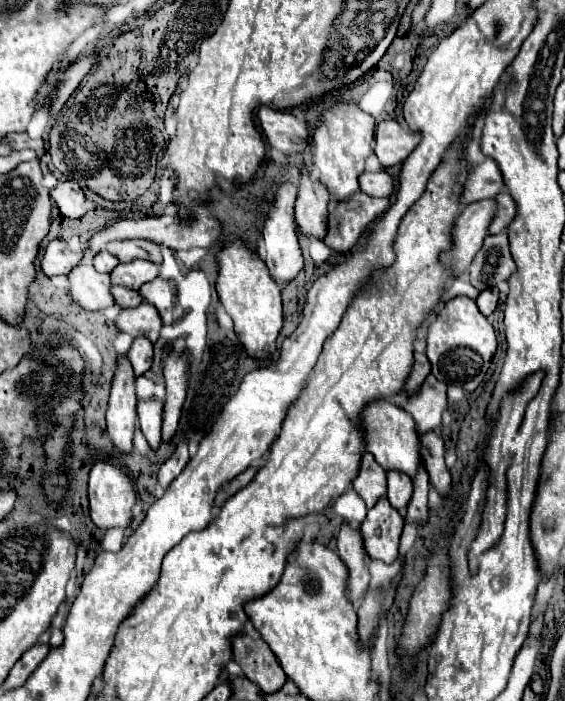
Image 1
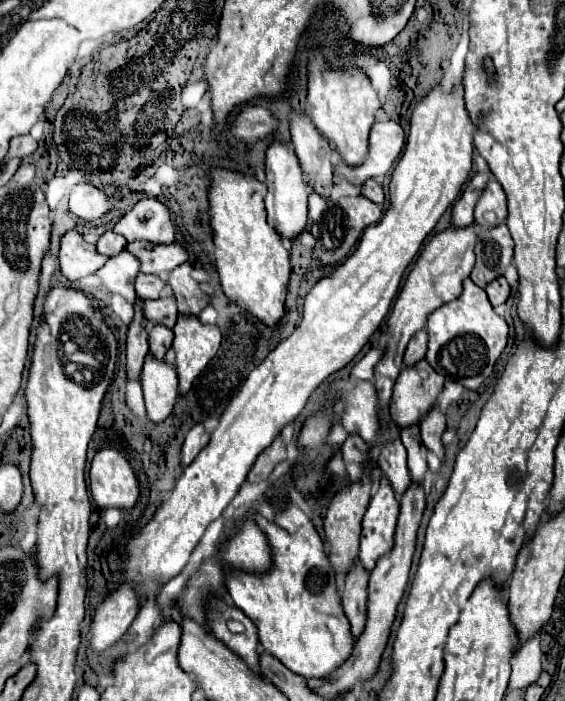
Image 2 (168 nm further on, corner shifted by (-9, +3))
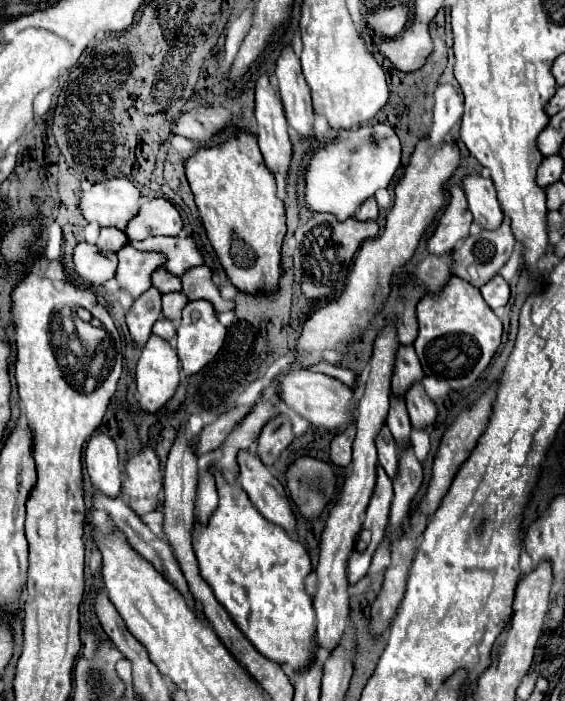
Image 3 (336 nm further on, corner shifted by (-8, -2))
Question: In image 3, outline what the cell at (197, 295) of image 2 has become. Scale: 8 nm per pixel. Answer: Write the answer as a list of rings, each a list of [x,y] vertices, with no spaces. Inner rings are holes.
[[[207,266],[189,268],[181,276],[181,284],[183,284],[181,292],[187,296],[187,300],[207,300],[213,304],[217,312],[227,312],[227,310],[233,310],[235,306],[233,300],[221,298],[217,286],[211,282],[211,270]]]

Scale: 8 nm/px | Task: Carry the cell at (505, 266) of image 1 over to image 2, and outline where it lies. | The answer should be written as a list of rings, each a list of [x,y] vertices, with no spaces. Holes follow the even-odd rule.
[[[502,223],[498,227],[484,229],[478,235],[474,253],[476,253],[476,265],[474,271],[470,273],[470,279],[478,287],[484,287],[496,277],[500,277],[504,269],[512,263],[514,241],[510,237],[508,227]]]

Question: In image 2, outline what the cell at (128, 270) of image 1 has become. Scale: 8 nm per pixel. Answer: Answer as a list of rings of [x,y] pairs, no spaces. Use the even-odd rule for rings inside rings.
[[[134,241],[134,243],[128,243],[126,249],[140,259],[140,263],[142,263],[140,271],[152,273],[152,275],[170,273],[172,269],[176,269],[178,265],[188,261],[188,251],[178,243],[154,245],[154,243],[146,243],[146,241]]]

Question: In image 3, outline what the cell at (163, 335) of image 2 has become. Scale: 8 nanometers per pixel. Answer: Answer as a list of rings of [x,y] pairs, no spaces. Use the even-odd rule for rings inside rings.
[[[159,318],[157,324],[153,326],[153,334],[169,342],[175,336],[175,324],[169,322],[169,320],[165,320],[165,318]]]

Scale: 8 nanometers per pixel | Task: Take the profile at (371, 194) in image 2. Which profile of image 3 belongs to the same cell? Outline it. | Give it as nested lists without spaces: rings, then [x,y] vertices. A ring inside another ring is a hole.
[[[369,198],[359,206],[359,210],[355,212],[355,218],[357,220],[377,220],[377,214],[379,214],[379,206],[375,198]]]

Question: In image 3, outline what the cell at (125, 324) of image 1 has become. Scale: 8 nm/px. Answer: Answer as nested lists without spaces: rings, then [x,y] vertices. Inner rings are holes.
[[[181,292],[165,294],[163,296],[163,318],[171,320],[173,324],[179,324],[185,304],[187,304],[187,300],[185,300],[185,296]]]

